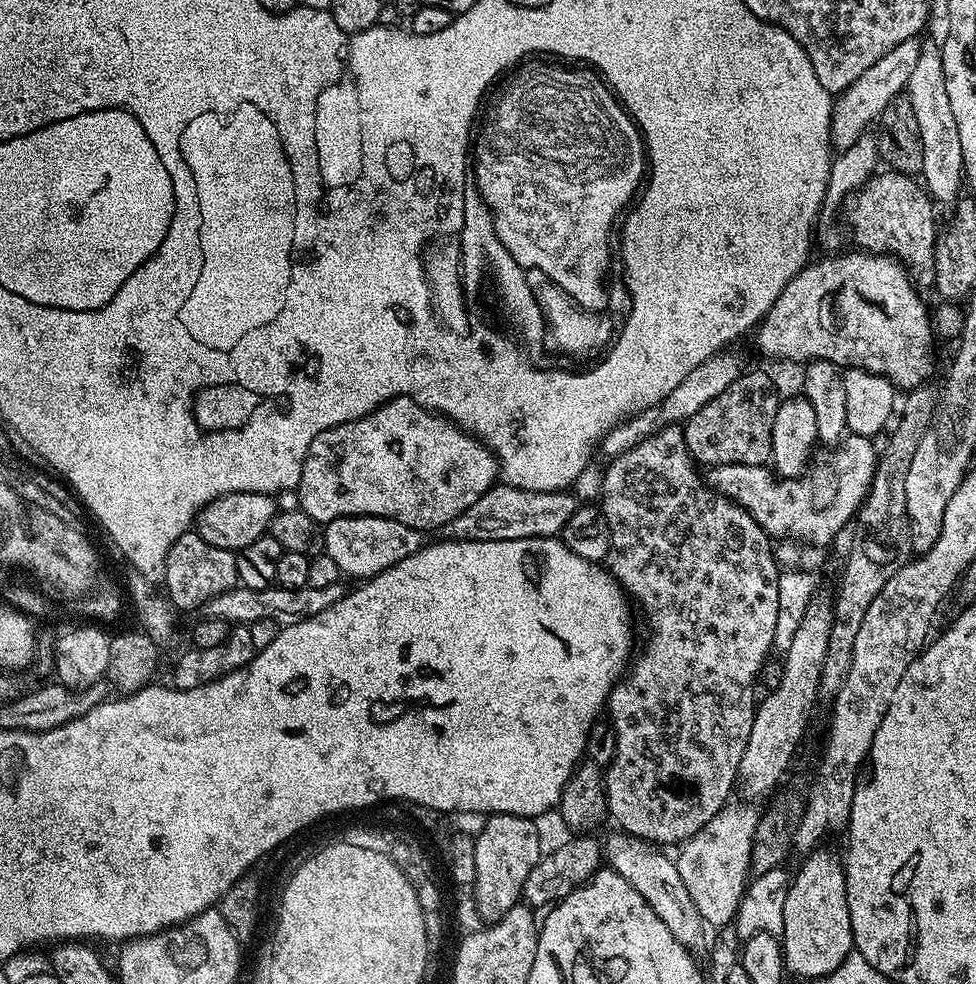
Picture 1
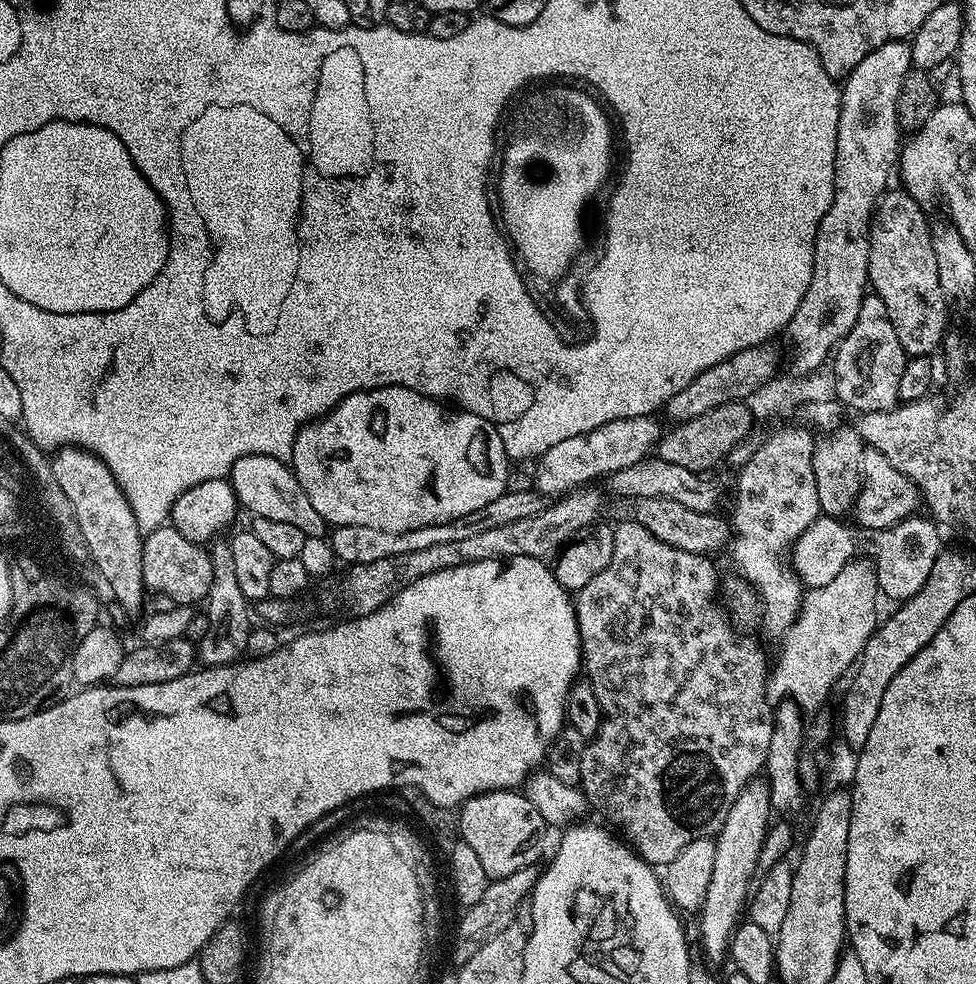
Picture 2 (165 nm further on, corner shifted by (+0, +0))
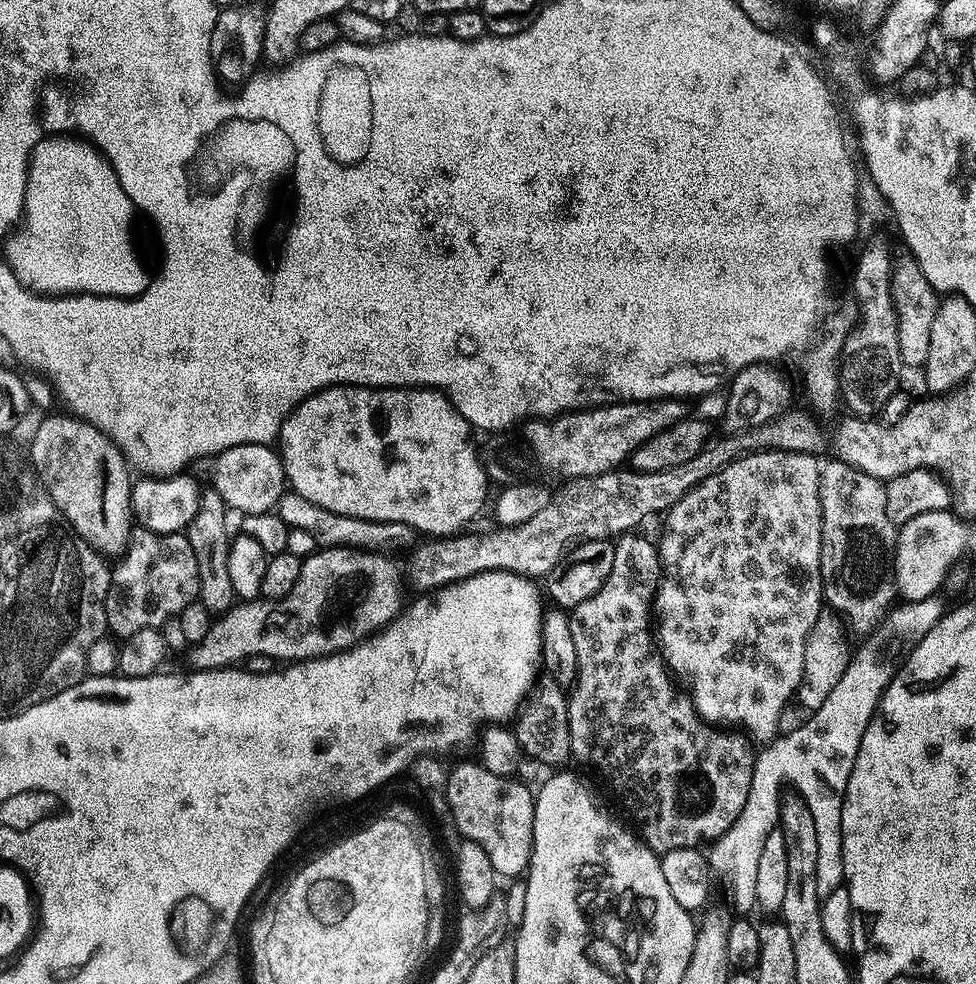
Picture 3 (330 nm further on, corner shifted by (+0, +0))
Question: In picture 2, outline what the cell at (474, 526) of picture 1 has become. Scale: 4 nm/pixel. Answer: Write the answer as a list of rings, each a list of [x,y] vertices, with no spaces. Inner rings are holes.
[[[247,455],[240,458],[232,467],[228,475],[229,483],[235,491],[239,505],[248,508],[251,515],[278,522],[293,524],[302,530],[304,536],[325,537],[328,532],[328,523],[314,509],[301,484],[298,482],[295,471],[285,462],[268,455]]]

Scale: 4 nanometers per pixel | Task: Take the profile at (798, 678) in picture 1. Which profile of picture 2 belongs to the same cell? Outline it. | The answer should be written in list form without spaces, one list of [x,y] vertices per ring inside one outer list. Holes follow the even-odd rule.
[[[753,778],[738,794],[734,806],[730,806],[730,814],[726,814],[722,830],[714,837],[714,874],[710,874],[710,886],[706,888],[706,898],[698,910],[698,917],[700,916],[700,944],[704,947],[705,954],[716,964],[723,960],[725,963],[732,931],[741,923],[757,875],[758,854],[773,819],[771,816],[774,816],[772,791],[763,779]]]

